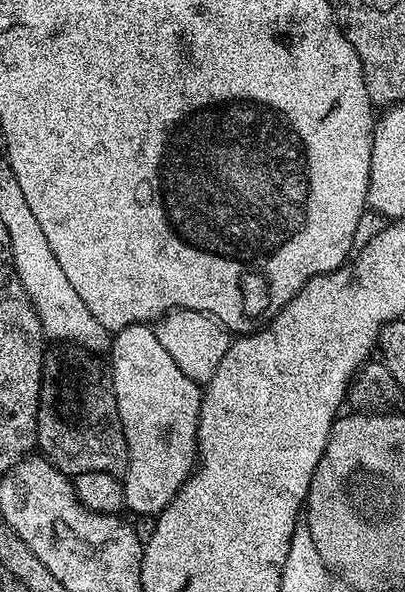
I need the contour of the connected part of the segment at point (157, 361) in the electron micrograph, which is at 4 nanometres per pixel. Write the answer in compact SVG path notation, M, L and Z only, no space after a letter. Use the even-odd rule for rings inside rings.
M139 324L117 331L117 333L113 335L110 343L108 357L110 357L110 362L108 361L108 370L112 375L116 404L118 405L120 416L122 417L122 427L124 428L124 436L128 444L128 460L130 463L126 465L122 484L124 496L126 497L126 510L129 511L129 513L132 512L131 515L134 516L139 514L153 514L157 516L161 514L163 508L177 496L179 488L189 480L190 475L194 472L196 459L198 457L198 421L200 420L200 408L202 407L202 395L204 390L199 383L194 382L191 378L186 376L180 368L176 368L176 360L172 360L172 356L168 356L168 351L162 347L160 340L156 340L154 331L149 325Z

